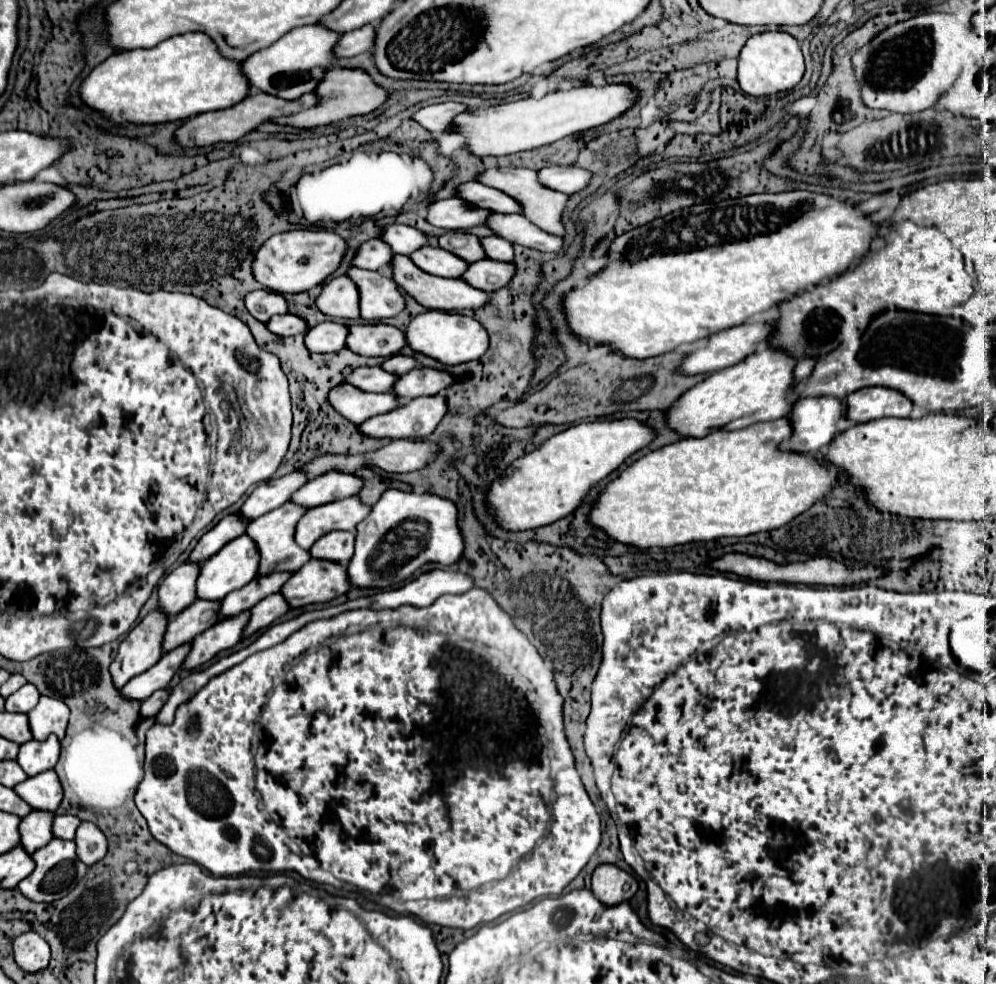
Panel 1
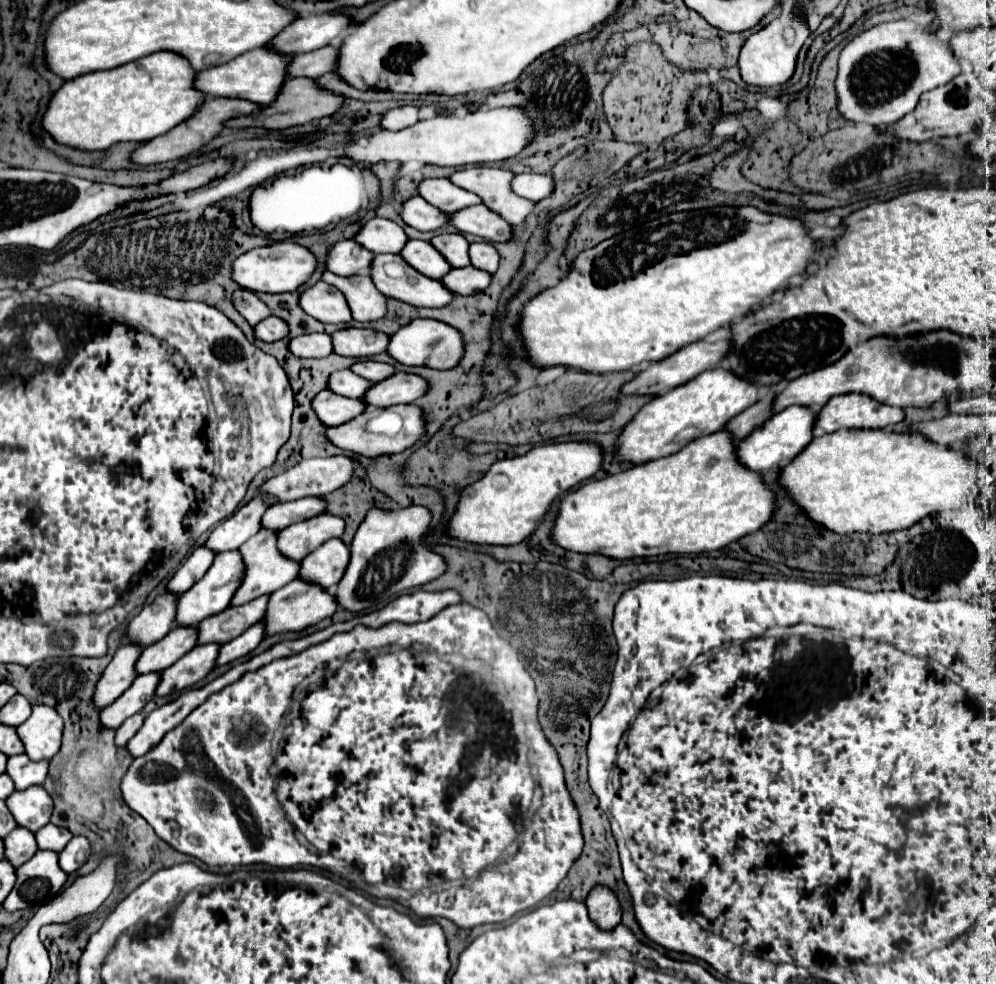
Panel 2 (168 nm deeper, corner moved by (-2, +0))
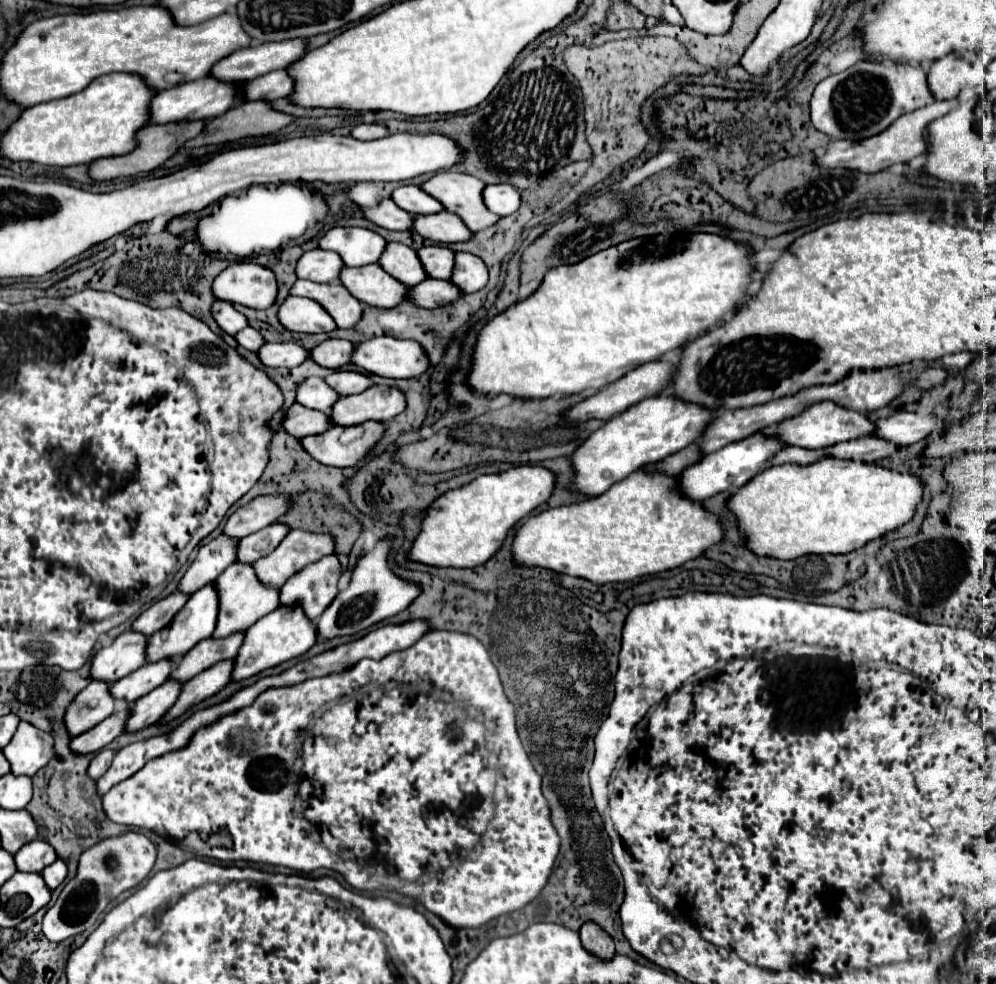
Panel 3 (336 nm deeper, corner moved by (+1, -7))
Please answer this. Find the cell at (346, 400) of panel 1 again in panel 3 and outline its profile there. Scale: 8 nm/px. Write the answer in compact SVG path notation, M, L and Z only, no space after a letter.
M293 404L285 416L285 422L283 422L285 430L297 438L303 438L303 436L311 436L311 434L319 434L319 432L325 432L329 426L333 426L331 422L331 416L329 414L323 414L323 412L317 412L313 408L305 408L303 404Z

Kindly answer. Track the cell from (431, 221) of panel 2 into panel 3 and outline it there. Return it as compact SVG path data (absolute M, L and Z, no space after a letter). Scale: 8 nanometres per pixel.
M383 200L375 208L363 208L365 218L387 230L413 230L413 214L399 208L393 200Z

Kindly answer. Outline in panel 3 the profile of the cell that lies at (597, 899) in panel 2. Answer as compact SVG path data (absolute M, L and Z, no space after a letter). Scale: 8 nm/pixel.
M585 922L579 930L579 936L581 936L581 944L585 944L589 952L603 958L609 958L615 954L613 938L597 922Z

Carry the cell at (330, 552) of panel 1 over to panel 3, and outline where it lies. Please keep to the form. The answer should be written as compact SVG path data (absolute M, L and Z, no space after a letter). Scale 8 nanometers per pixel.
M335 554L323 556L321 560L293 574L281 586L281 604L293 606L295 602L299 602L305 614L311 620L317 620L317 616L337 596L339 576L341 576L341 564L337 556Z

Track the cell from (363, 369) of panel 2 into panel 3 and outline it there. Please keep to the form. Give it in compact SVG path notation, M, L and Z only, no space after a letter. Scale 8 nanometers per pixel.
M337 370L335 374L327 376L325 382L335 388L341 396L351 396L351 394L359 394L365 388L369 388L373 382L367 374L357 372L357 370Z

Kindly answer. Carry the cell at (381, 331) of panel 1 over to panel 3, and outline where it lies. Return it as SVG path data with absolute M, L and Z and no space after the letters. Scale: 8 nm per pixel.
M331 338L331 340L325 340L319 346L315 346L311 350L311 358L325 368L343 368L343 366L351 364L353 352L355 352L353 342Z

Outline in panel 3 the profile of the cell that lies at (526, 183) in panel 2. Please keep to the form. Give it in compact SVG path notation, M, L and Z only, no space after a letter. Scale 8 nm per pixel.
M489 184L485 188L485 204L491 212L509 216L521 206L521 192L511 184Z

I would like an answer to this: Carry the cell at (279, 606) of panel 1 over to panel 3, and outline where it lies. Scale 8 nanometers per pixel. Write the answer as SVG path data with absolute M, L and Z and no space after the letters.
M235 658L231 660L221 660L219 664L215 664L213 668L207 668L207 672L199 672L197 676L193 676L193 680L189 680L179 696L179 700L173 704L173 708L163 716L163 720L173 720L177 716L181 716L185 710L189 710L191 706L199 704L201 700L213 696L215 692L219 692L229 680L231 680L231 672L235 666Z

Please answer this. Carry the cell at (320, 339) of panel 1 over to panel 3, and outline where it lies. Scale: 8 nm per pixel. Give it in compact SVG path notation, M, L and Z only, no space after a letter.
M265 344L265 348L259 350L259 358L265 366L271 368L295 368L311 358L311 350L299 344Z

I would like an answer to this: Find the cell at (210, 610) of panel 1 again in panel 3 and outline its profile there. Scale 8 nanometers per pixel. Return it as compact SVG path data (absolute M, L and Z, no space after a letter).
M171 658L157 660L153 664L145 664L145 666L137 668L135 672L131 672L129 676L111 684L111 694L115 700L135 702L139 696L145 696L147 692L151 692L153 688L163 684L169 678L171 670L173 670Z

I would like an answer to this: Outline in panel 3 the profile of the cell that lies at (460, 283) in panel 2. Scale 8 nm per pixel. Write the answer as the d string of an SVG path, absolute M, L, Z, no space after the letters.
M427 278L421 284L411 288L411 302L415 306L423 306L423 308L439 308L439 306L451 304L463 296L465 296L465 292L461 288L457 288L457 284L453 284L451 280Z

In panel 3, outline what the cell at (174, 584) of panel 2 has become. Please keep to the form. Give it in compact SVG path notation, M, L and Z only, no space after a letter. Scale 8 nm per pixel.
M181 590L171 592L169 596L165 596L163 600L157 600L151 608L141 612L141 616L133 622L131 630L145 632L145 636L151 636L153 632L165 628L171 622L171 618L175 616L175 612L185 606L187 600L189 600L189 594L185 594Z

